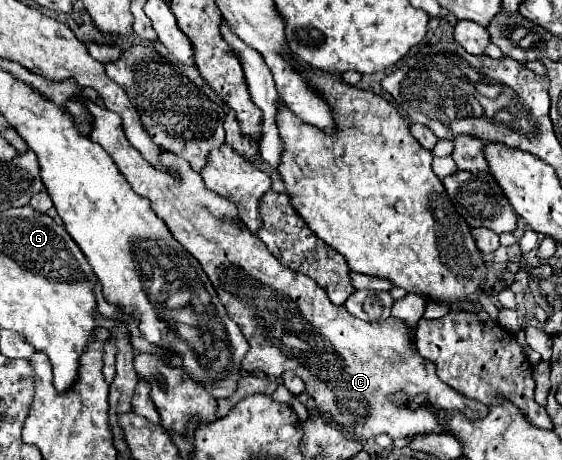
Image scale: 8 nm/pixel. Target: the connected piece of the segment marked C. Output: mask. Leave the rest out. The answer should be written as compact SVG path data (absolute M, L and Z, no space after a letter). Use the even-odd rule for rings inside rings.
M90 101L86 105L94 115L90 139L108 151L130 187L138 195L150 199L154 213L168 225L174 239L198 259L220 303L226 307L228 317L238 323L244 333L250 345L242 359L244 371L262 371L274 377L280 377L284 371L294 371L306 383L306 393L316 401L316 407L332 415L340 425L350 425L350 431L360 439L370 439L380 433L392 439L428 431L444 433L436 419L436 411L440 409L458 409L468 419L486 415L486 405L456 395L456 391L450 391L450 387L444 387L444 383L436 379L432 363L424 363L412 347L410 331L404 321L388 317L368 323L352 317L346 307L332 305L318 283L280 265L264 243L244 229L232 201L206 189L200 175L192 171L184 159L176 155L172 155L172 161L168 159L168 163L180 171L178 179L166 171L154 169L128 143L120 125L120 115L100 109ZM394 391L402 391L406 399L424 393L428 405L416 411L404 405L392 407L388 395Z

